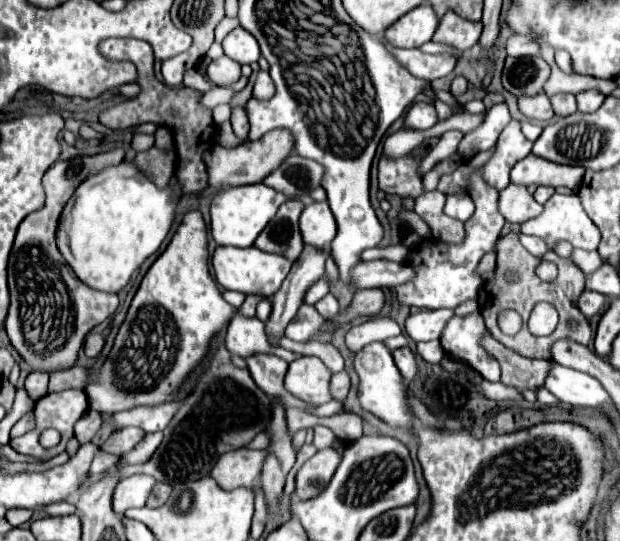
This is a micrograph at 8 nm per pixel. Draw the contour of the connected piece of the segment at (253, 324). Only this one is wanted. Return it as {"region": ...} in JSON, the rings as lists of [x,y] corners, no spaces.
{"region":[[[239,314],[229,322],[225,346],[231,354],[241,358],[249,358],[255,354],[275,354],[287,362],[291,362],[293,358],[299,358],[289,350],[269,344],[265,338],[265,324],[259,318],[245,318]]]}

